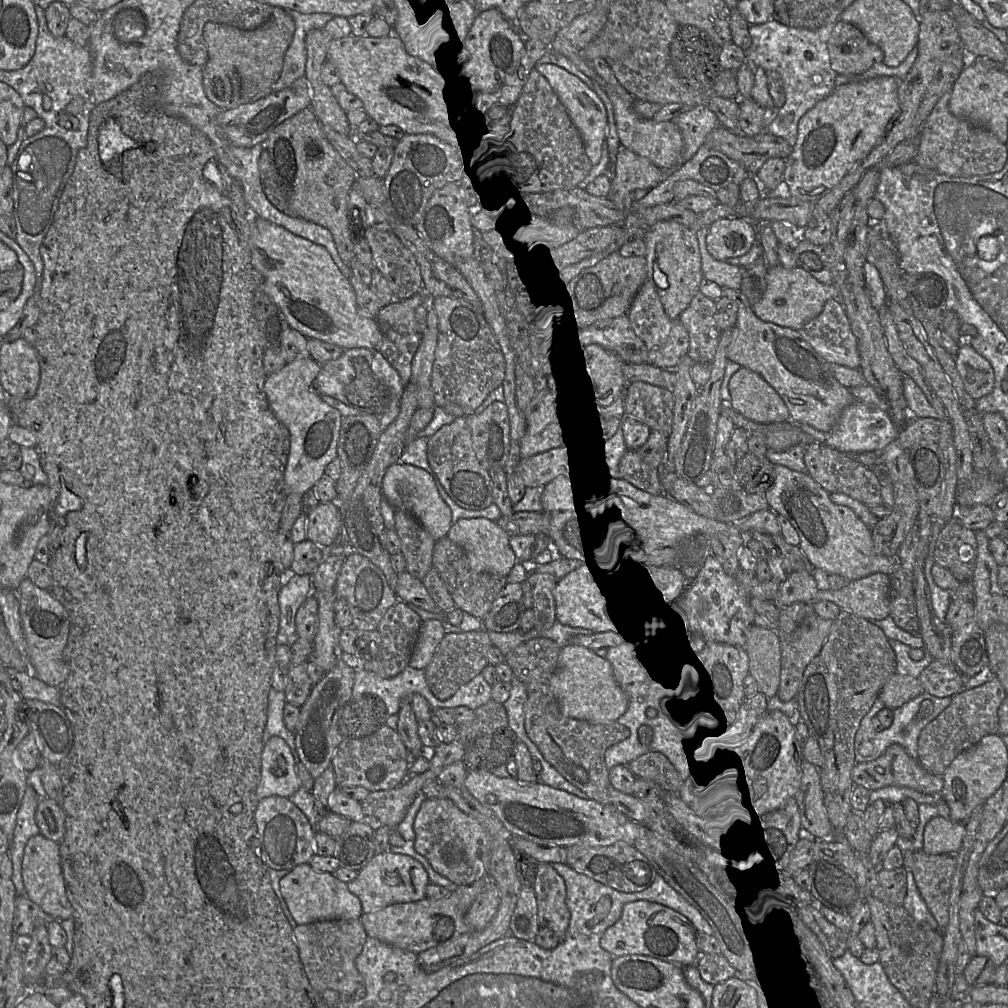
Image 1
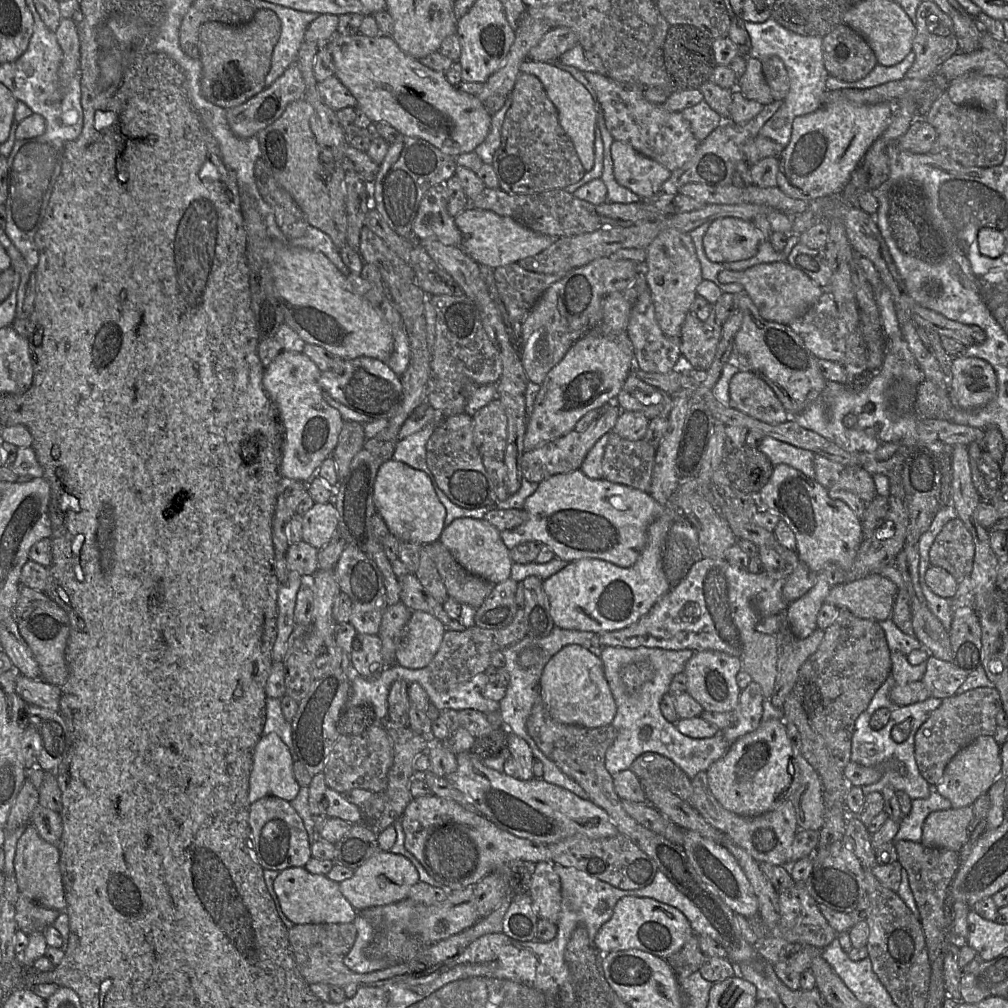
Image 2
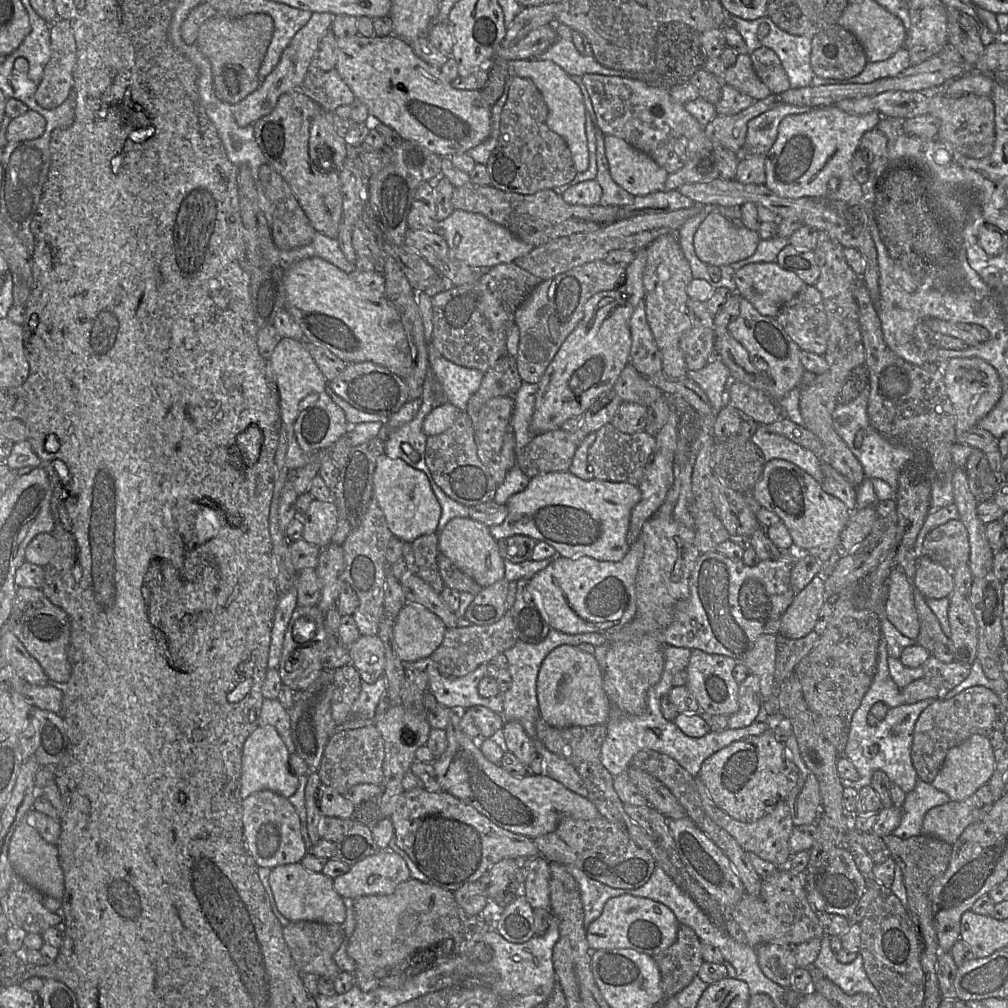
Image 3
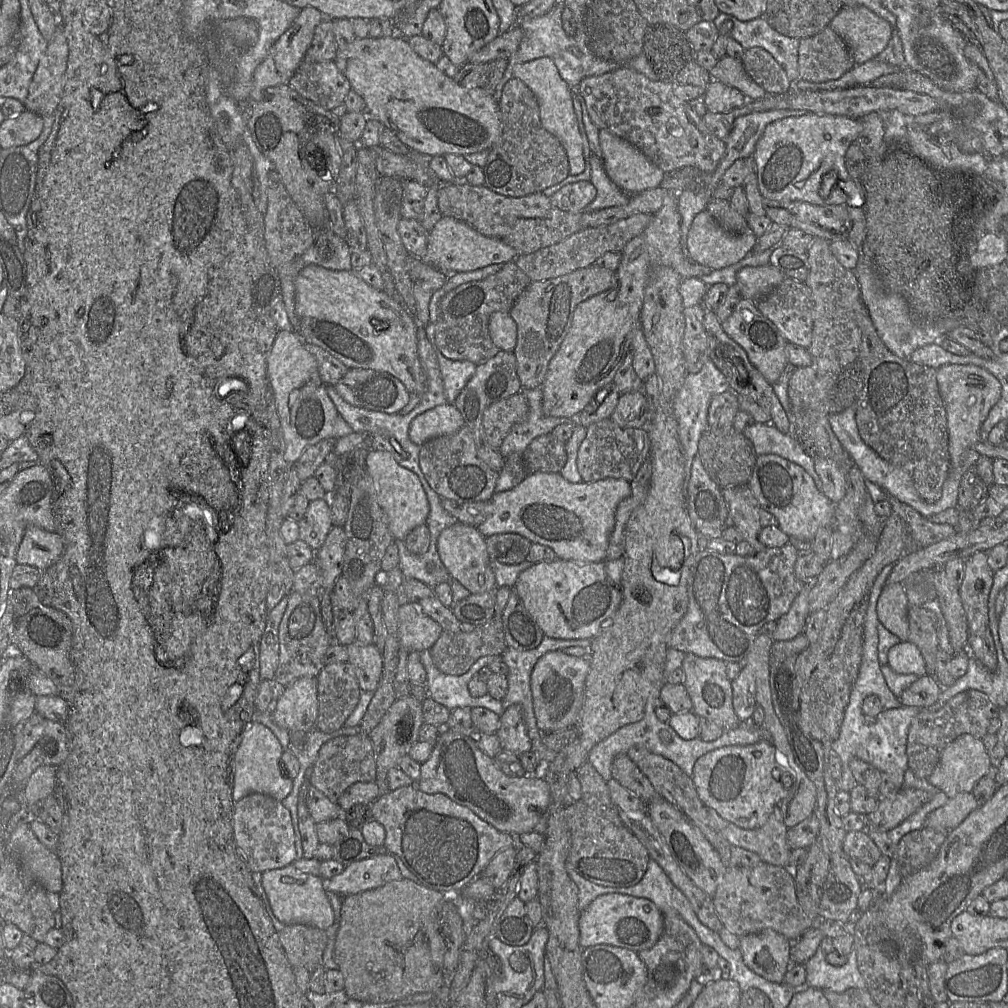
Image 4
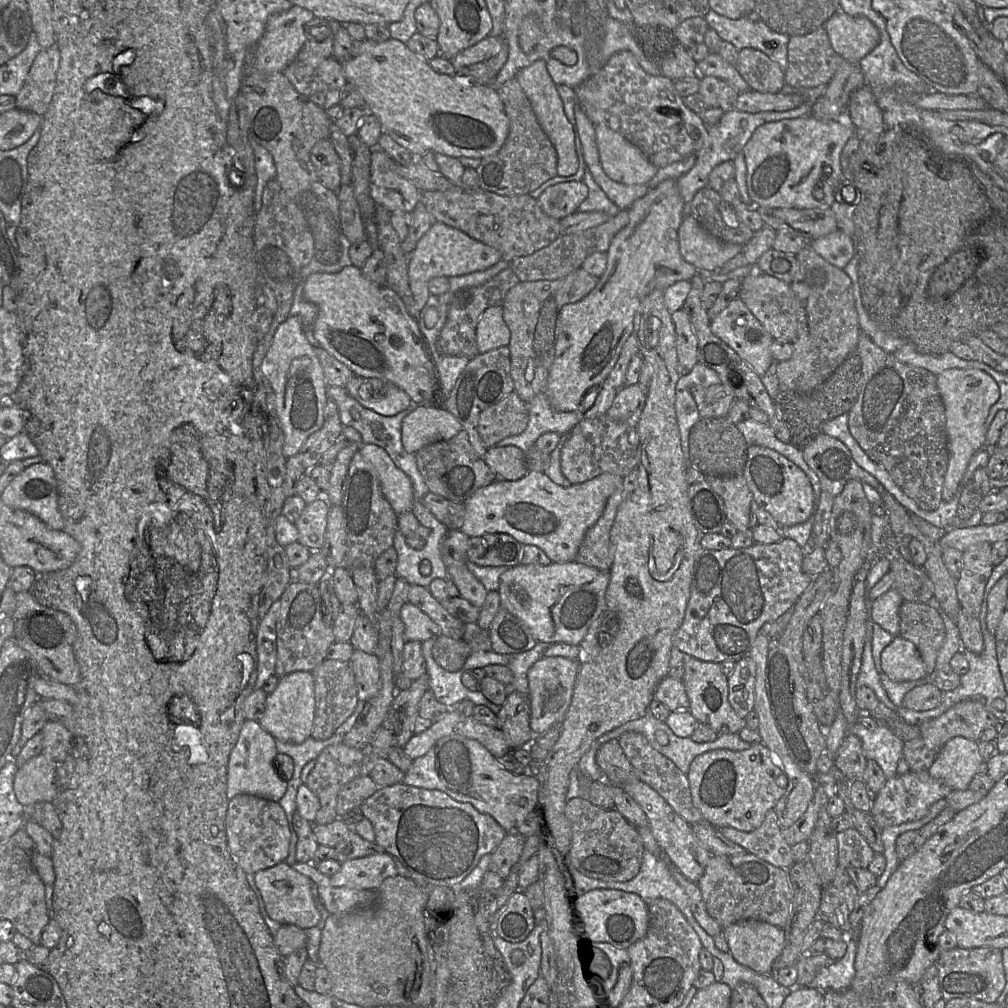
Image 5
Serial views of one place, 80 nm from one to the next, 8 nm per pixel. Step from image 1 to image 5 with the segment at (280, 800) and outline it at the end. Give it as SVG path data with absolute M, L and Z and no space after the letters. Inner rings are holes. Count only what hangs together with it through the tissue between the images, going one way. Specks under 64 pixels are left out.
M241 794L229 801L226 816L229 850L246 874L285 862L289 853L291 834L285 811L278 802Z

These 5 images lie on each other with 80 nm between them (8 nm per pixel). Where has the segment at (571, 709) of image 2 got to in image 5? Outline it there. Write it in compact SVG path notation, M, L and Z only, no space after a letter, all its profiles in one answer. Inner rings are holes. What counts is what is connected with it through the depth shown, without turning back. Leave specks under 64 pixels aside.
M560 656L543 657L528 672L531 706L530 727L535 736L561 724L572 701L580 664L577 660Z

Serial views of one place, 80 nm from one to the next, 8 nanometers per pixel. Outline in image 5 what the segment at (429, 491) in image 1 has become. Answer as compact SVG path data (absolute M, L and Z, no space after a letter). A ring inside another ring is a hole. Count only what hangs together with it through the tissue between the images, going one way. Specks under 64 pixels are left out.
M373 444L361 445L358 453L375 469L384 497L398 516L411 512L415 503L411 479L399 469L387 452Z

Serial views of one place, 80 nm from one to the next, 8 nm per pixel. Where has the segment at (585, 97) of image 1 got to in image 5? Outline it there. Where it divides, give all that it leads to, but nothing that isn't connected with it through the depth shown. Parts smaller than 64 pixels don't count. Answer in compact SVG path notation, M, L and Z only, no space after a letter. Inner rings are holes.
M538 59L529 66L520 69L515 78L529 99L541 128L557 151L557 174L559 176L574 175L579 168L575 136L577 130L565 113L563 101L557 90L557 84L550 76L545 60Z

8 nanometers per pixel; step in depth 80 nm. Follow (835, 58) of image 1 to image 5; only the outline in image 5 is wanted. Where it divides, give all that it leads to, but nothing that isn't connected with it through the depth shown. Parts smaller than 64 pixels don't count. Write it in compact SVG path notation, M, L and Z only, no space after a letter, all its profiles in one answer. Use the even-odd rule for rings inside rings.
M825 28L791 36L784 70L785 83L803 88L827 85L843 60L834 51Z

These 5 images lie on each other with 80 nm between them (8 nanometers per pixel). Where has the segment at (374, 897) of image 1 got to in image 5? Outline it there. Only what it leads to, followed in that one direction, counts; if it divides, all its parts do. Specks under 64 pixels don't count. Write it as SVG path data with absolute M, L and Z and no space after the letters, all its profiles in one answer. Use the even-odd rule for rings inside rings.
M379 853L341 863L340 870L331 876L330 881L335 887L377 890L386 878L397 874L397 869L390 855L388 853Z

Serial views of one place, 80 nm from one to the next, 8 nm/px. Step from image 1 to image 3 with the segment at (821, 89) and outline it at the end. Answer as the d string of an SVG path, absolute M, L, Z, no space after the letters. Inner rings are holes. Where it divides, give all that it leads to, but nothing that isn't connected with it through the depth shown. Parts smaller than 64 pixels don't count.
M733 16L732 21L735 22L735 28L744 38L748 46L748 53L753 52L760 47L767 47L777 54L788 75L791 88L802 88L813 85L813 80L816 76L810 63L810 37L789 34L778 28L767 16L762 16L756 20L745 20ZM782 104L751 119L738 159L753 154L766 154L777 138L778 127L783 119L790 114L806 113L811 109L810 106Z

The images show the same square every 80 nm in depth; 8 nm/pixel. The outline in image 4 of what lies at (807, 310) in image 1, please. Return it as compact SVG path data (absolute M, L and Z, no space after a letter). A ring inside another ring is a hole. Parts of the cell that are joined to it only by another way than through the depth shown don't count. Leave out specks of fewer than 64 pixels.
M766 264L761 266L745 266L736 275L741 296L757 302L767 296L787 277L776 267Z

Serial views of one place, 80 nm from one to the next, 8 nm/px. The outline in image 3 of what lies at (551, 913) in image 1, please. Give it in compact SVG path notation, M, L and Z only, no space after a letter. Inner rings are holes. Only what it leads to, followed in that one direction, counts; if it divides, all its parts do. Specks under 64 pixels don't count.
M537 856L523 886L523 895L533 909L550 910L549 862Z

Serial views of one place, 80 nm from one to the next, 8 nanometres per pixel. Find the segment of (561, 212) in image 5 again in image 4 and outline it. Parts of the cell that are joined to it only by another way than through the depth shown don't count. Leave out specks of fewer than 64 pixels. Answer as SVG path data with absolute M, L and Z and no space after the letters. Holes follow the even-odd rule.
M590 181L567 184L550 196L551 203L563 211L581 212L596 196L597 190Z

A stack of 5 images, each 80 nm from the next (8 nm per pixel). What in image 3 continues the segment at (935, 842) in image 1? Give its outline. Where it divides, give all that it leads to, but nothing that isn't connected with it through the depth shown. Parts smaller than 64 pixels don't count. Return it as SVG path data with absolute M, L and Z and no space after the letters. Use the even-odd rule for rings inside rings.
M975 794L963 801L949 801L931 808L925 815L922 834L953 845L967 826L981 819Z

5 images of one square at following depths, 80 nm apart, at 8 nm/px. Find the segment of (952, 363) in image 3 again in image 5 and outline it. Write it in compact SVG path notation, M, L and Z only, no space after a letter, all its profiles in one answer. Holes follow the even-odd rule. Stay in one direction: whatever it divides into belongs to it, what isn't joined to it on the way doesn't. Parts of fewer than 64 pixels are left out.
M975 368L945 370L937 375L937 386L945 408L949 453L942 500L949 501L958 491L972 456L986 446L985 420L990 408L998 401L1000 390L997 382L989 374Z

